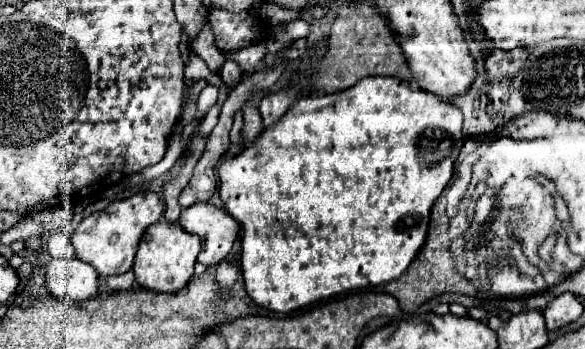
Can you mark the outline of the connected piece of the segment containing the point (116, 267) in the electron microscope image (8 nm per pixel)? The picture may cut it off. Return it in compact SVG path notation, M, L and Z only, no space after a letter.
M139 190L123 200L113 200L107 208L93 212L79 222L73 234L77 258L91 264L99 272L99 276L113 276L131 270L137 244L143 232L151 224L155 224L161 218L161 214L163 214L163 202L151 190Z

